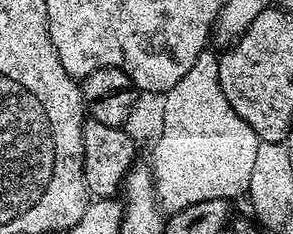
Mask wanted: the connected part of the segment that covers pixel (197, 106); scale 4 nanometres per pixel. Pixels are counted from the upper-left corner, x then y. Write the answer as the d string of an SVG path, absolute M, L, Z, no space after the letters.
M212 51L201 53L199 59L195 59L195 63L191 66L191 71L187 71L187 75L183 75L183 79L179 79L179 83L175 83L175 87L171 87L171 91L164 94L164 101L163 131L151 145L153 147L153 161L151 160L153 190L157 196L158 206L166 214L172 215L183 211L183 207L191 207L191 203L207 203L207 199L234 199L233 197L245 195L248 191L251 171L254 169L255 153L261 142L257 140L255 131L251 131L251 127L247 127L247 123L243 123L243 119L239 119L239 115L235 115L231 103L227 103L227 95L223 95L223 91L219 87L218 54L216 52L213 54Z

